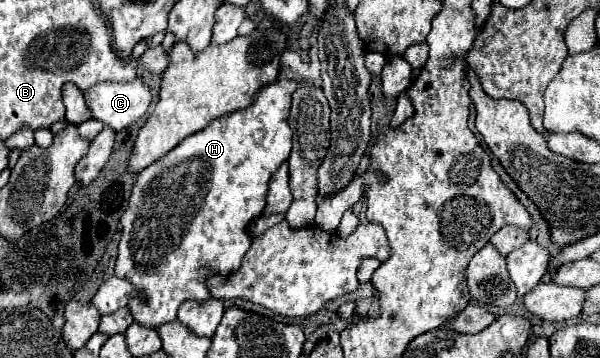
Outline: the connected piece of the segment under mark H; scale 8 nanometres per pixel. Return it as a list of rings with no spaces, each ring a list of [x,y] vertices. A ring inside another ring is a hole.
[[[279,77],[261,87],[253,103],[241,111],[215,119],[203,131],[183,139],[179,147],[143,169],[131,191],[129,205],[121,215],[121,239],[115,263],[115,275],[133,283],[141,297],[129,301],[129,311],[137,323],[145,327],[159,327],[177,319],[177,309],[183,301],[211,299],[207,281],[213,275],[227,279],[239,271],[243,255],[251,245],[247,227],[263,213],[269,177],[287,161],[291,153],[291,129],[287,125],[291,93],[297,83]]]

